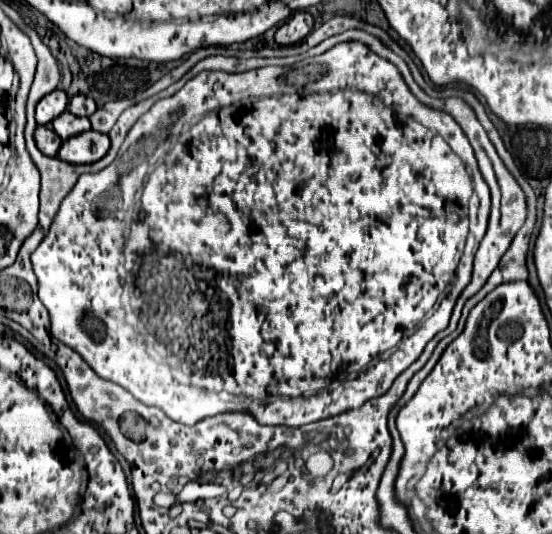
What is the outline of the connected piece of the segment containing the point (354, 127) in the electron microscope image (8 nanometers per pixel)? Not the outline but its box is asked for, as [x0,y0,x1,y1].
[31,42,491,426]

